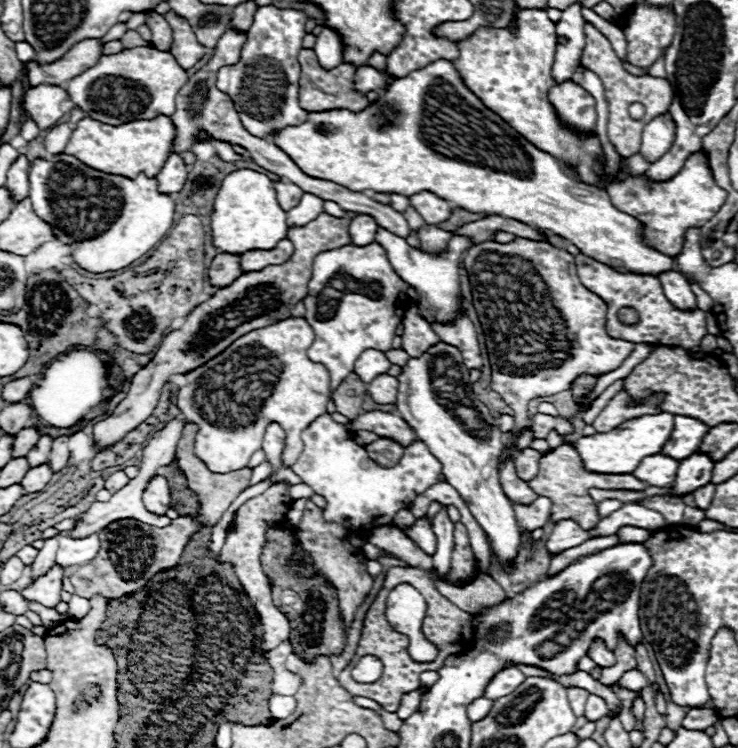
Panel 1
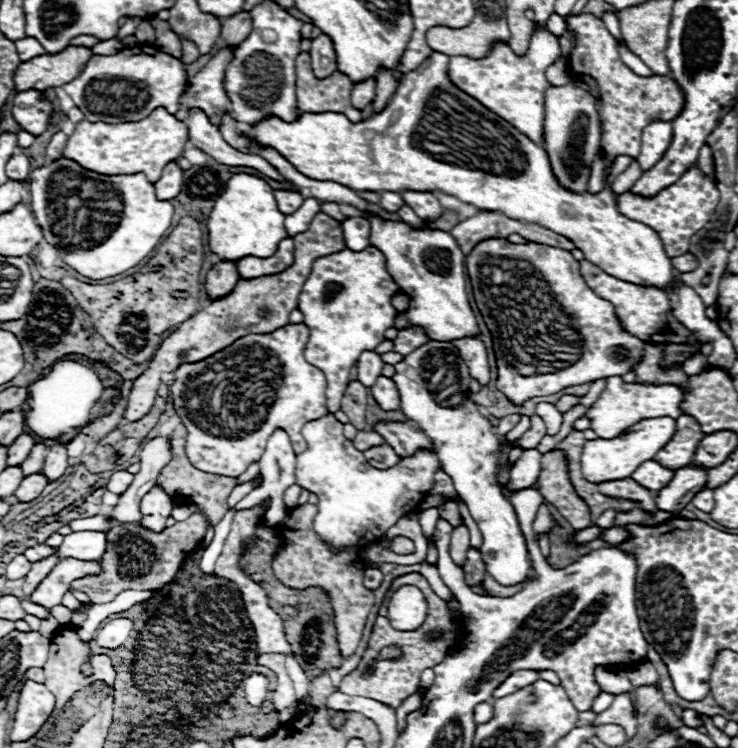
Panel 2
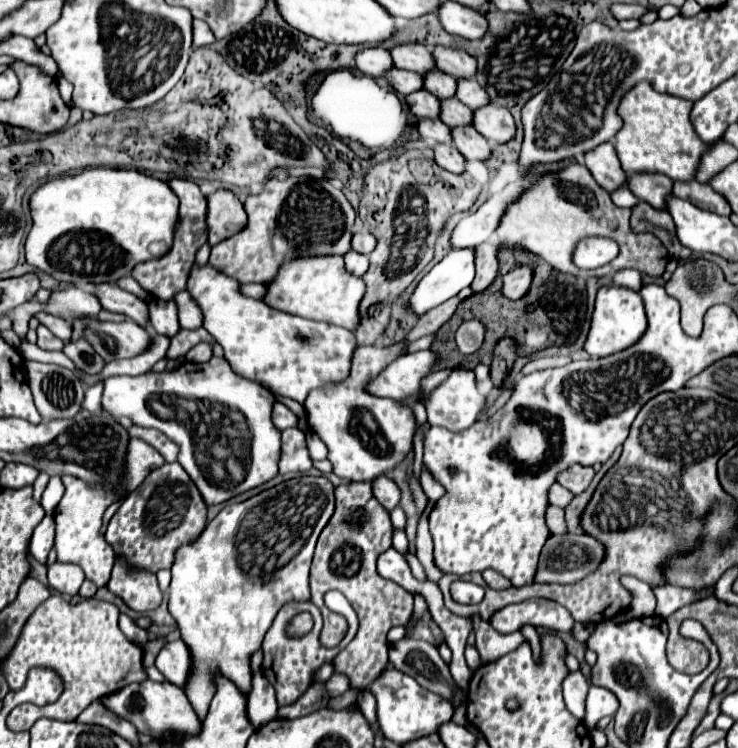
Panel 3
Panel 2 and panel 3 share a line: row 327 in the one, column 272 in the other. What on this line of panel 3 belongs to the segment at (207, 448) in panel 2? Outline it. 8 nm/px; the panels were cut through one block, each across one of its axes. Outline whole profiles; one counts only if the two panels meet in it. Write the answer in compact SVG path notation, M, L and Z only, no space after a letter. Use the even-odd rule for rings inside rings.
M314 256L310 260L294 260L294 264L286 264L286 268L280 268L278 280L268 286L264 302L272 308L298 314L308 320L326 322L356 332L362 322L358 308L364 294L364 280L346 272L342 256Z

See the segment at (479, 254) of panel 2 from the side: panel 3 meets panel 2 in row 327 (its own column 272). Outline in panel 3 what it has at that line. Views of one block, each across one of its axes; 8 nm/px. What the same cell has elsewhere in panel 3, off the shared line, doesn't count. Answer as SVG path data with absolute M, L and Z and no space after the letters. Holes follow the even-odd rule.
M298 476L244 502L224 506L198 540L176 550L168 606L182 640L190 644L194 672L184 690L202 720L214 696L214 674L222 672L248 694L250 654L262 646L274 616L292 600L310 598L308 576L314 546L332 512L332 482L324 476Z

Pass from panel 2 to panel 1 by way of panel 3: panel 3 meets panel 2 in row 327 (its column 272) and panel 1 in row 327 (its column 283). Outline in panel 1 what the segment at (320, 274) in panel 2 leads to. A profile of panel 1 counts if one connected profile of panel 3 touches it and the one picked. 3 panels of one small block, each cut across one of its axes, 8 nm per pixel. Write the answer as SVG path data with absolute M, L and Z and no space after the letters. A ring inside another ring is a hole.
M376 242L364 248L346 244L344 248L316 256L308 296L304 296L302 302L306 306L304 318L314 330L308 358L328 368L330 392L354 370L354 362L364 350L390 350L394 330L402 322L408 306L406 290L408 284L392 270L384 248Z

